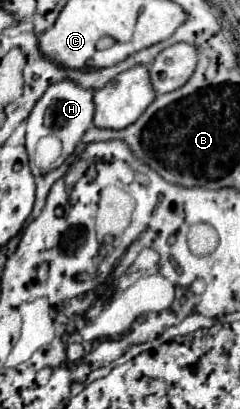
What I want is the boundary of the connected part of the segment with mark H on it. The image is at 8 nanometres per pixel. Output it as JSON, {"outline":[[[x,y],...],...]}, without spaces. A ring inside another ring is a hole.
{"outline":[[[68,80],[52,84],[42,94],[42,98],[36,102],[36,106],[32,108],[32,112],[26,120],[26,150],[32,152],[36,148],[36,142],[42,136],[54,134],[62,140],[60,162],[64,162],[74,152],[76,144],[80,142],[80,138],[84,136],[88,126],[92,124],[92,118],[94,118],[94,100],[92,100],[92,92],[88,88],[82,88],[82,86],[68,82]]]}

